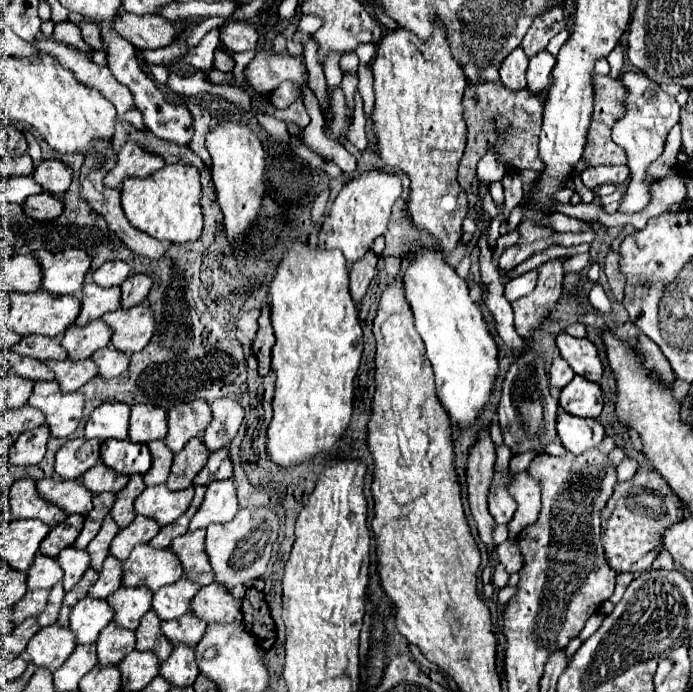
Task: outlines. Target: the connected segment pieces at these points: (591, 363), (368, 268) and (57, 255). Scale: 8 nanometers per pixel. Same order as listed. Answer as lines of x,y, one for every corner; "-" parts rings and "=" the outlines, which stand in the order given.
558,334
556,344
560,356
572,366
572,370
592,382
600,382
604,366
598,356
598,348
588,338
574,338
570,334
=
370,250
370,252
368,252
360,262
356,262
356,264
352,266
352,270
350,270
350,294
352,294
352,300
354,300
356,304
364,298
364,294
366,294
366,290
368,290
372,278
374,278
374,274
376,274
376,256
374,256
374,252
=
36,250
36,260
42,266
42,290
52,294
76,294
84,286
84,276
90,268
90,256
82,250

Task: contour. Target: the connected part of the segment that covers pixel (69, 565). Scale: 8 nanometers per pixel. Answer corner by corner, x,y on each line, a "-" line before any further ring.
64,548
58,554
58,564
64,570
64,590
70,592
82,578
82,574
90,568
90,558
86,550
76,548

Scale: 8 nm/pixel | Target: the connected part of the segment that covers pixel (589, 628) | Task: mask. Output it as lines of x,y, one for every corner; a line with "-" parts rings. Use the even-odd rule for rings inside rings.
601,611
595,612
587,621
584,628
579,632
582,641
587,640
601,626
605,614

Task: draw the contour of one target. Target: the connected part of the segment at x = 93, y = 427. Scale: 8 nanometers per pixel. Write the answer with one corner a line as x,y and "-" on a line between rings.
122,402
114,404
100,404
88,418
84,436
86,438
98,438
98,440
124,440
128,438
128,418
130,418
130,406

